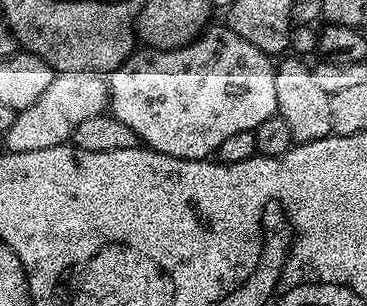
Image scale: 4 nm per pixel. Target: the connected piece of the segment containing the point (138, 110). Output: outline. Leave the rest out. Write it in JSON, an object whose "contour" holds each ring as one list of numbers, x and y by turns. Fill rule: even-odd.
{"contour":[[210,25,193,41,174,50,137,48,119,68,108,71,109,109,115,120,127,124,148,149,187,160,216,155,219,144,235,132,257,130,263,120,277,113,275,62,270,55,243,40,228,25]]}

